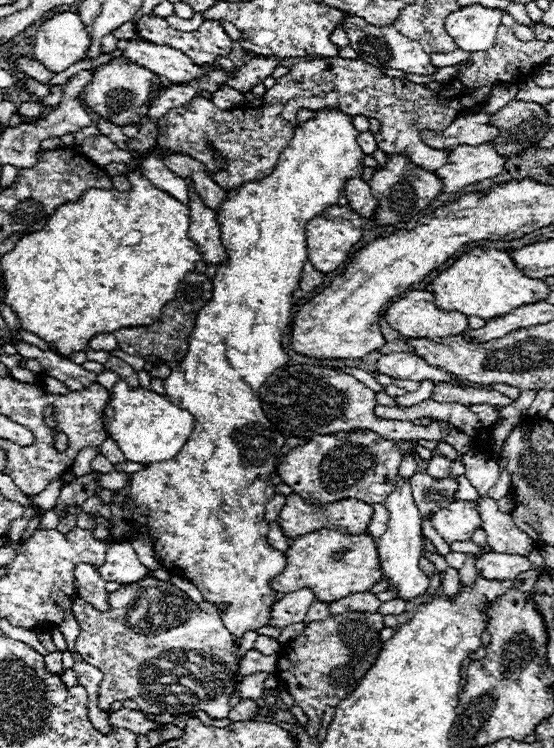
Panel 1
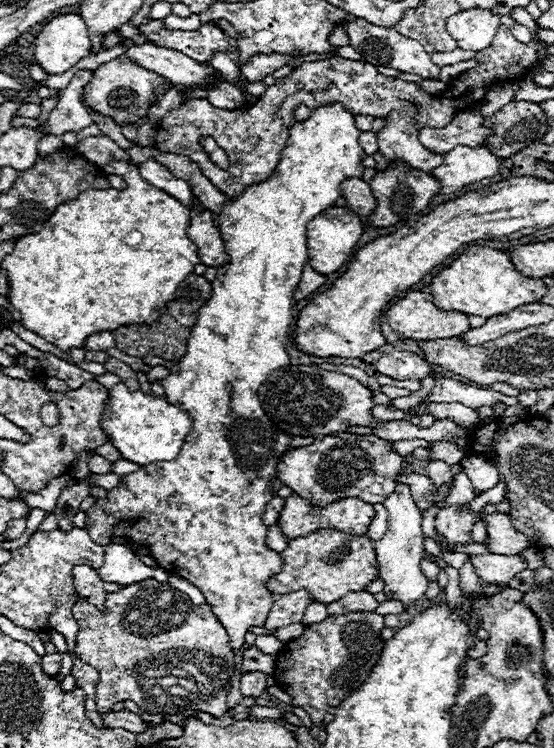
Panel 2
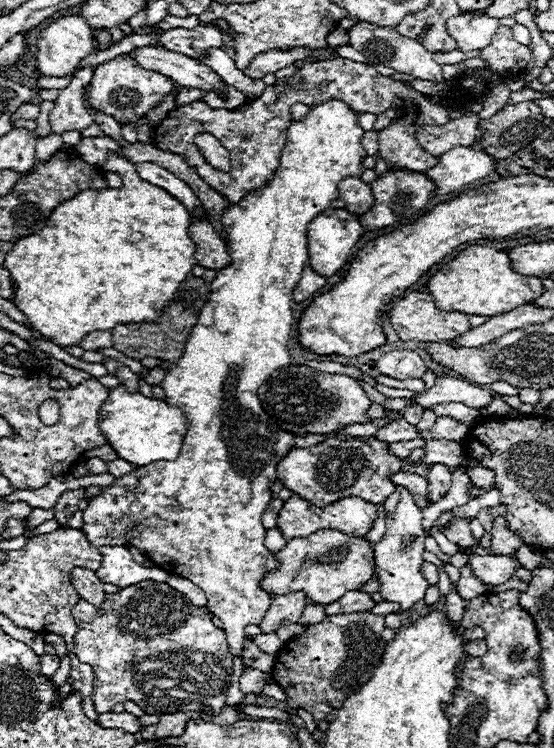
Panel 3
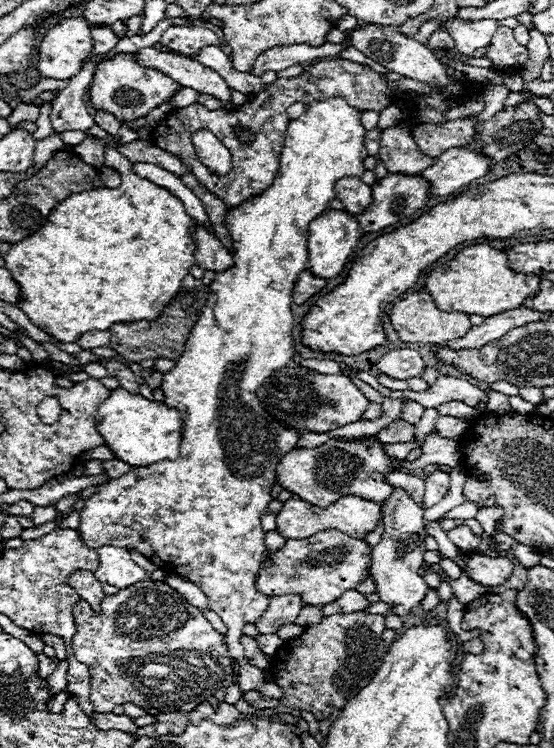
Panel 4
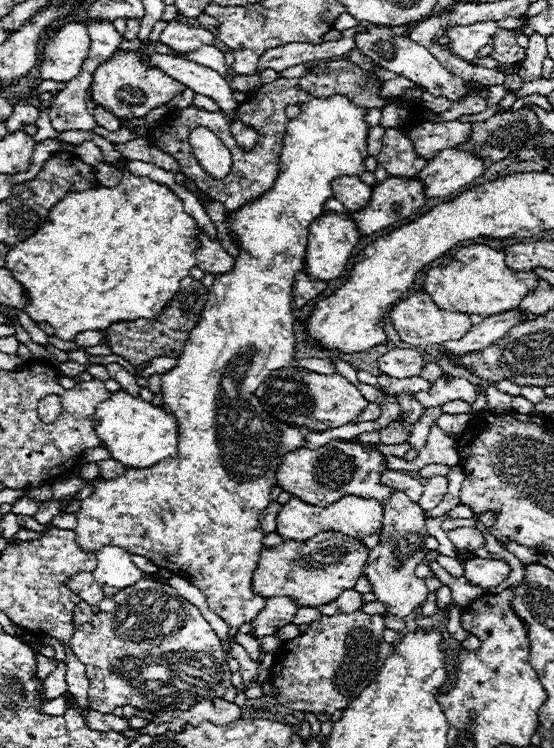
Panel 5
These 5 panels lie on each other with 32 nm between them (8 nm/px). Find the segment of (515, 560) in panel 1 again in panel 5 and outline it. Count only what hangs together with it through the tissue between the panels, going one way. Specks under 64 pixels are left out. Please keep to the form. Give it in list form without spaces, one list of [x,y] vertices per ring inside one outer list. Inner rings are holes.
[[[474,558],[464,562],[464,578],[480,588],[494,588],[510,574],[510,566],[500,560]]]

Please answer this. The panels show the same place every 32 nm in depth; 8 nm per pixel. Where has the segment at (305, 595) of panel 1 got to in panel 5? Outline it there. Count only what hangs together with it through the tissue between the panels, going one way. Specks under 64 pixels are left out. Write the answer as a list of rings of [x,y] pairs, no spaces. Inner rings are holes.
[[[268,598],[264,608],[256,614],[256,618],[250,622],[252,638],[262,638],[274,634],[280,626],[288,624],[290,618],[296,614],[296,604],[292,598]]]

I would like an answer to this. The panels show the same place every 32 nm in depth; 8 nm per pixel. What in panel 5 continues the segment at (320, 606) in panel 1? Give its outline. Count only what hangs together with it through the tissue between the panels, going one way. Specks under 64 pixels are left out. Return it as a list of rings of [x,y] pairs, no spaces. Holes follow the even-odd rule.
[[[300,608],[298,612],[296,612],[296,616],[292,618],[292,624],[304,624],[304,622],[314,622],[314,620],[318,620],[322,614],[316,610],[316,608]]]

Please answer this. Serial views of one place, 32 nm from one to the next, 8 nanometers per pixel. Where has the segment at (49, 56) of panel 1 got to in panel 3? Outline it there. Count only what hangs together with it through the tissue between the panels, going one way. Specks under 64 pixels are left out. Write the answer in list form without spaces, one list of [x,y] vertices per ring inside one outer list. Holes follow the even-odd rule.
[[[64,16],[54,20],[50,26],[46,26],[40,34],[38,40],[38,52],[36,52],[36,60],[38,60],[38,70],[42,72],[42,76],[54,76],[54,78],[62,78],[66,74],[74,74],[80,66],[80,60],[86,58],[88,54],[92,54],[94,46],[92,46],[92,32],[88,22],[82,16]]]

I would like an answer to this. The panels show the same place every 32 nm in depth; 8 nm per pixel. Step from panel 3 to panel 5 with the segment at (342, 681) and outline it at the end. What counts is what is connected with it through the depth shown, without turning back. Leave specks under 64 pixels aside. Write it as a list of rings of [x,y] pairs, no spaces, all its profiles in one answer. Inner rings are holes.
[[[352,612],[352,614],[334,614],[334,616],[322,616],[318,622],[312,622],[306,632],[300,636],[282,642],[274,652],[274,664],[270,668],[270,682],[278,690],[278,696],[274,696],[282,706],[300,710],[300,712],[312,712],[320,722],[326,722],[332,718],[336,710],[348,708],[350,700],[356,698],[366,686],[370,686],[378,672],[382,670],[386,658],[392,654],[392,644],[388,644],[382,638],[384,632],[384,618],[382,616],[368,616],[364,612]]]

